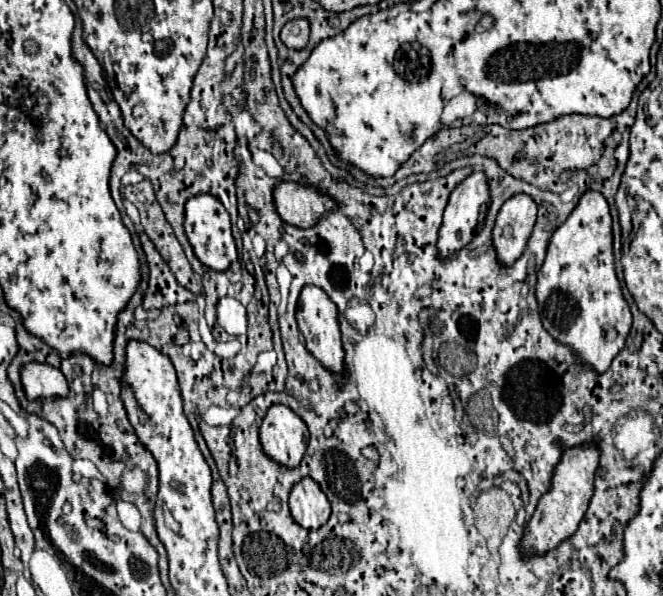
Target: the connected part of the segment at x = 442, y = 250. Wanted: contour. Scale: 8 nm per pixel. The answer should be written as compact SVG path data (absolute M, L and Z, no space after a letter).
M473 172L471 176L467 176L449 196L449 204L445 208L445 216L443 216L443 224L439 230L439 254L451 256L455 250L461 250L467 242L471 242L471 238L483 228L485 216L487 216L487 208L491 202L491 192L489 192L489 184L487 184L487 176L485 172Z

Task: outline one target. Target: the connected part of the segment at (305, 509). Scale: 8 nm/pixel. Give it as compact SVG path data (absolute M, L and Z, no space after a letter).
M305 476L291 490L289 510L297 524L307 530L313 530L329 520L331 504L321 486L313 478Z

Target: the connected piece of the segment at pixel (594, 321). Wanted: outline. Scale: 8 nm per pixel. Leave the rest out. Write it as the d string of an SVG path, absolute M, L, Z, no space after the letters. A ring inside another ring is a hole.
M587 190L567 220L553 232L545 262L537 272L535 294L545 330L571 346L597 372L607 370L625 344L631 328L631 312L615 274L611 214L601 192Z

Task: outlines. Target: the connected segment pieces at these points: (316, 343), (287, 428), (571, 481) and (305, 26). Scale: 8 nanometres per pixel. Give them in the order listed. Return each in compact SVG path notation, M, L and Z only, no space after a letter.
M313 284L303 286L299 302L297 302L297 324L307 340L307 350L323 362L331 372L343 372L343 346L341 346L341 334L339 334L339 322L337 322L337 306L335 302Z
M275 404L267 410L261 424L261 446L265 454L283 466L297 466L305 454L307 424L289 406Z
M595 440L563 450L563 456L561 456L559 464L555 466L551 486L541 496L533 518L525 526L523 550L543 554L543 552L559 546L559 542L567 540L577 530L577 526L589 506L589 500L593 496L593 478L595 478L597 466L599 466L599 446Z
M295 18L289 20L281 30L281 40L287 48L301 50L309 42L309 20L307 18Z

